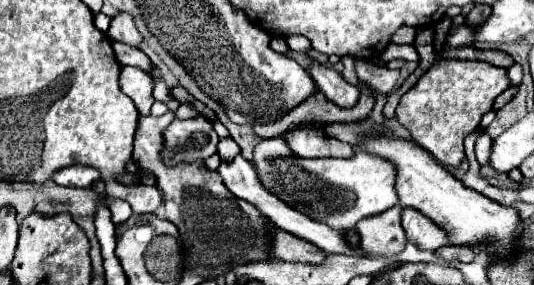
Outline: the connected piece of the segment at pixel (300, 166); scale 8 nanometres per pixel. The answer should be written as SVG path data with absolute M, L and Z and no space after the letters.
M282 138L264 140L254 148L254 168L260 176L260 182L284 200L288 206L300 210L302 214L328 224L338 232L352 230L358 220L366 216L380 214L394 204L396 196L396 166L382 156L356 152L352 158L298 158L290 152L288 144Z

